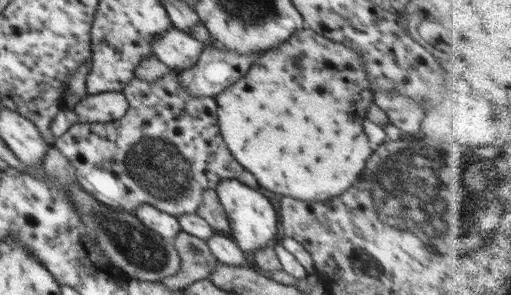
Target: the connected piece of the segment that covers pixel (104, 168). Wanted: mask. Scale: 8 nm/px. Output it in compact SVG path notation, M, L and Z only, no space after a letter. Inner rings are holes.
M175 71L156 81L144 81L134 76L122 93L129 103L123 117L113 122L78 123L52 144L70 162L80 186L96 201L110 209L127 212L134 212L140 205L148 203L176 218L177 215L196 214L202 205L203 193L215 190L223 179L238 179L244 186L258 187L256 179L230 154L220 135L215 98L190 95L181 86Z

